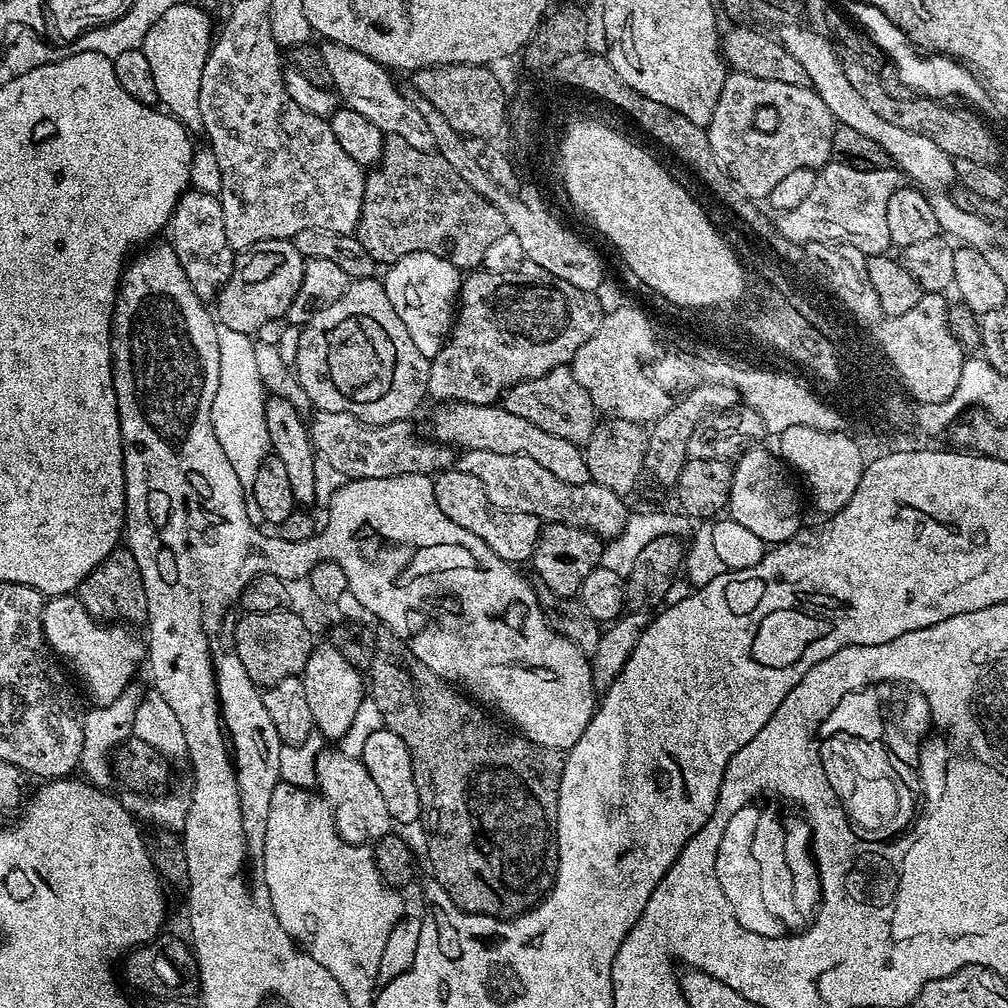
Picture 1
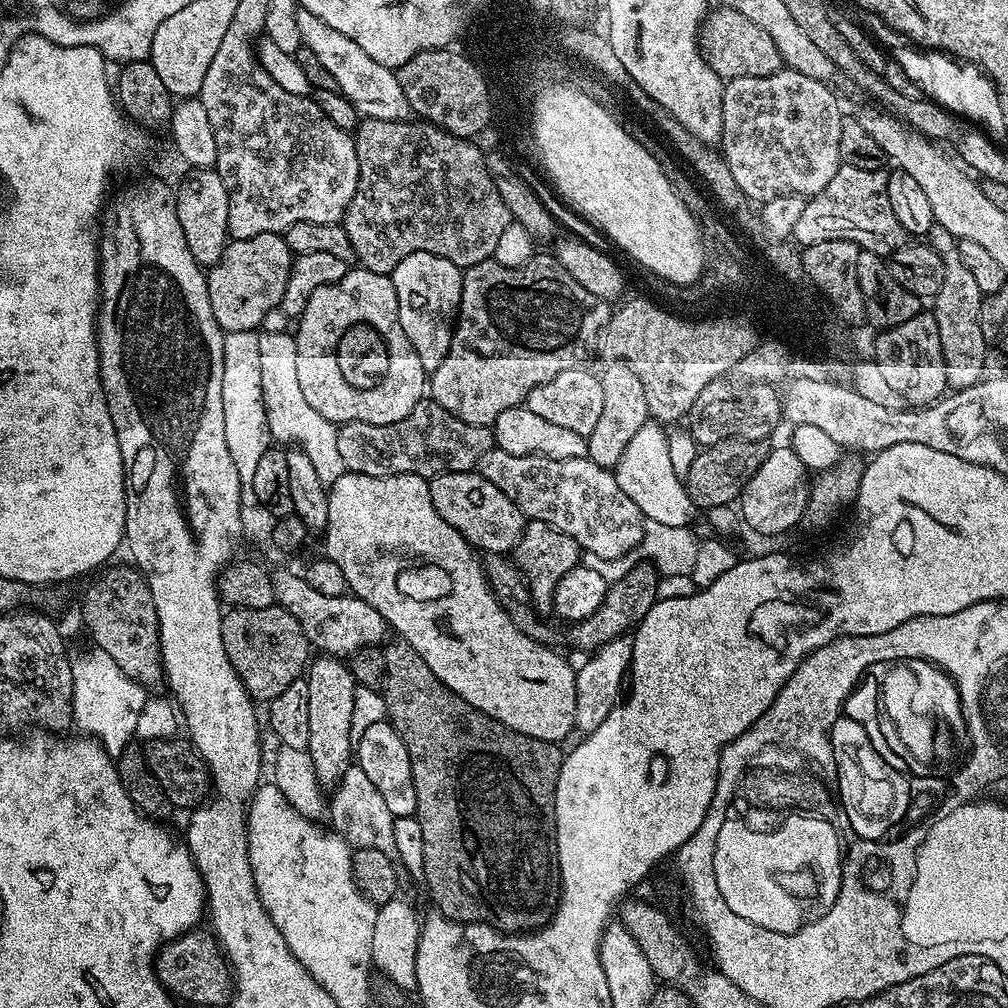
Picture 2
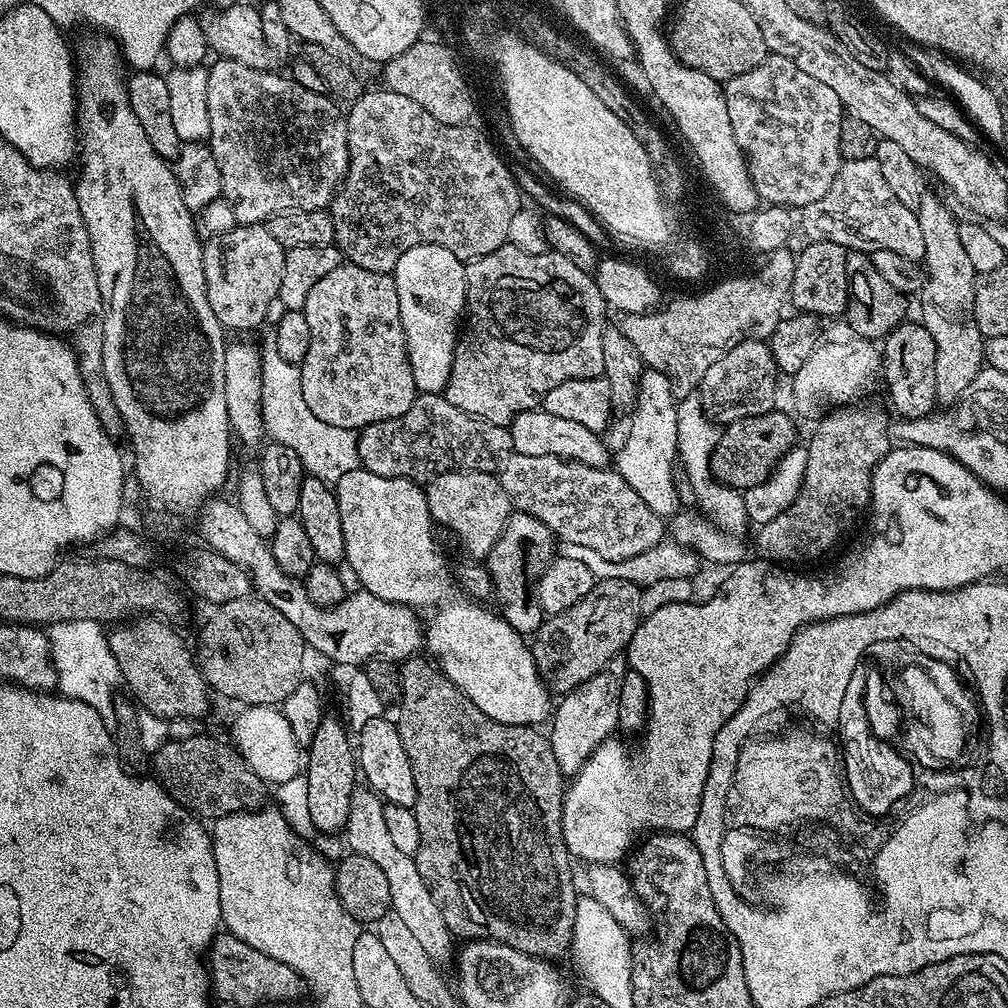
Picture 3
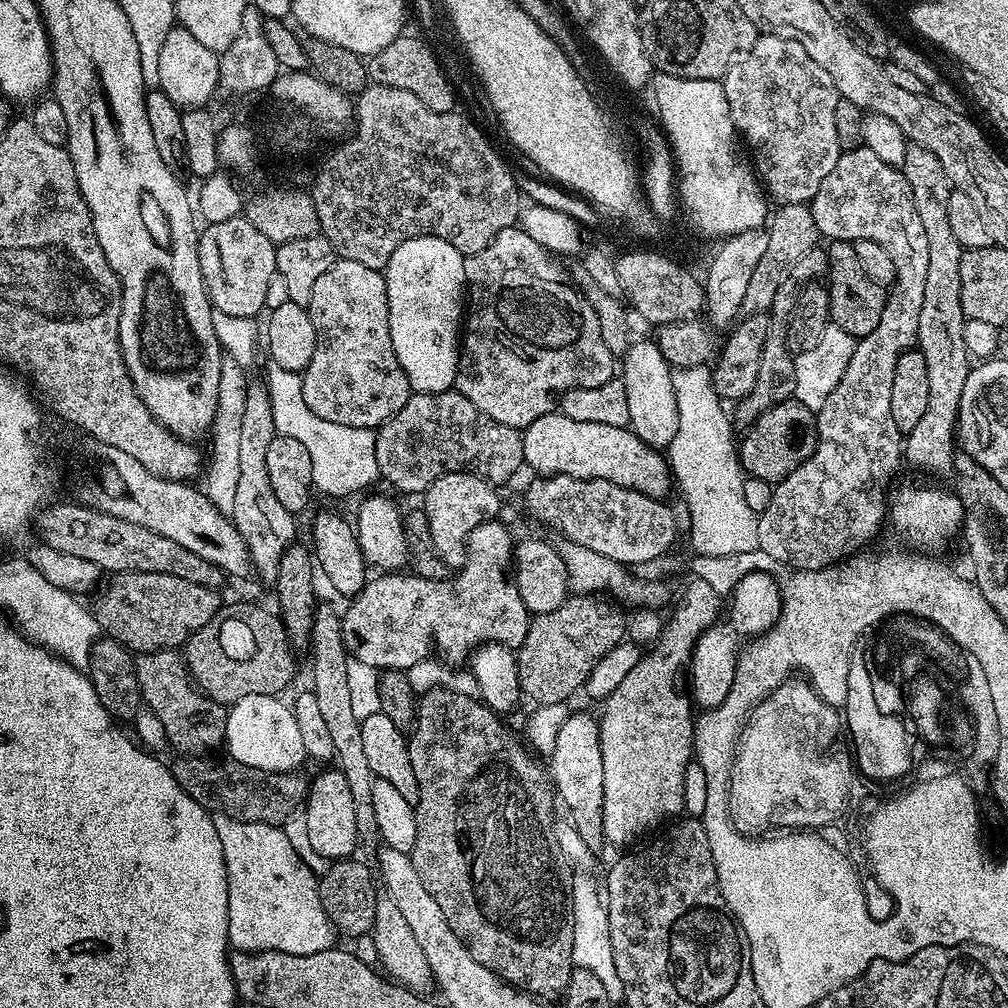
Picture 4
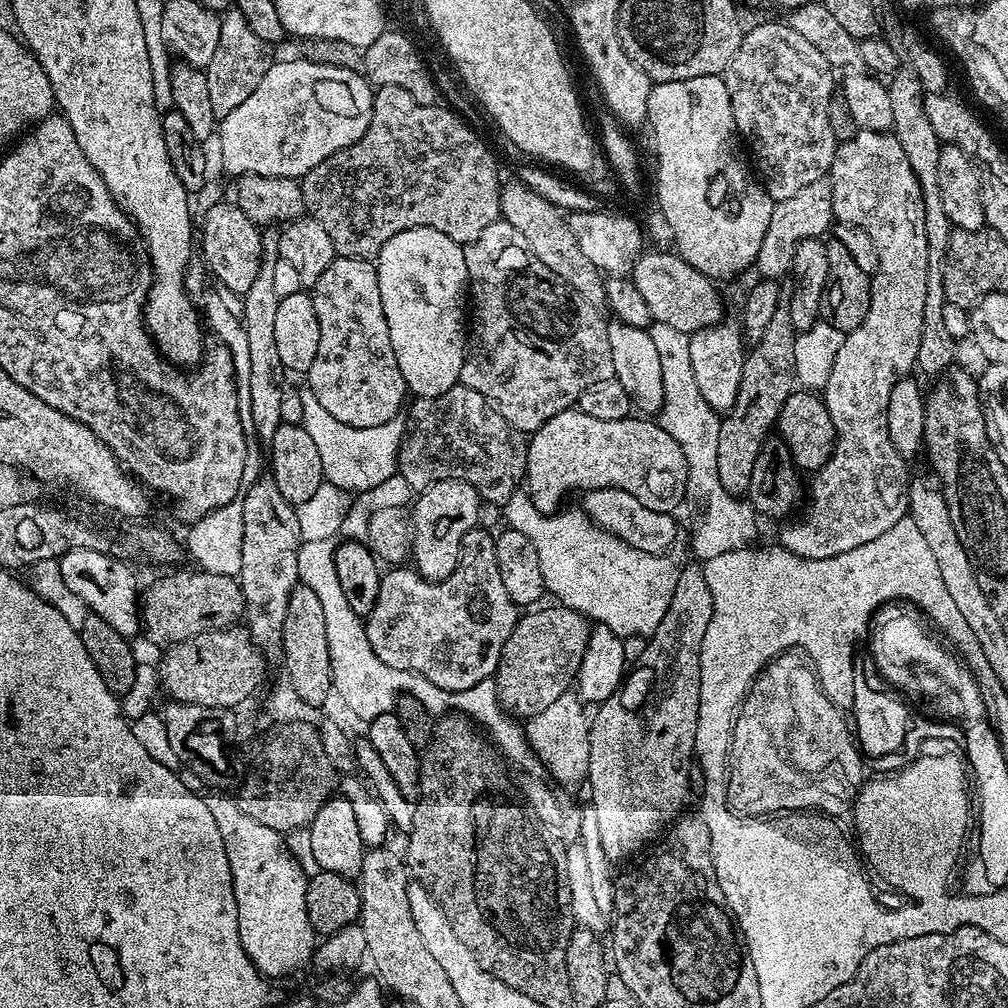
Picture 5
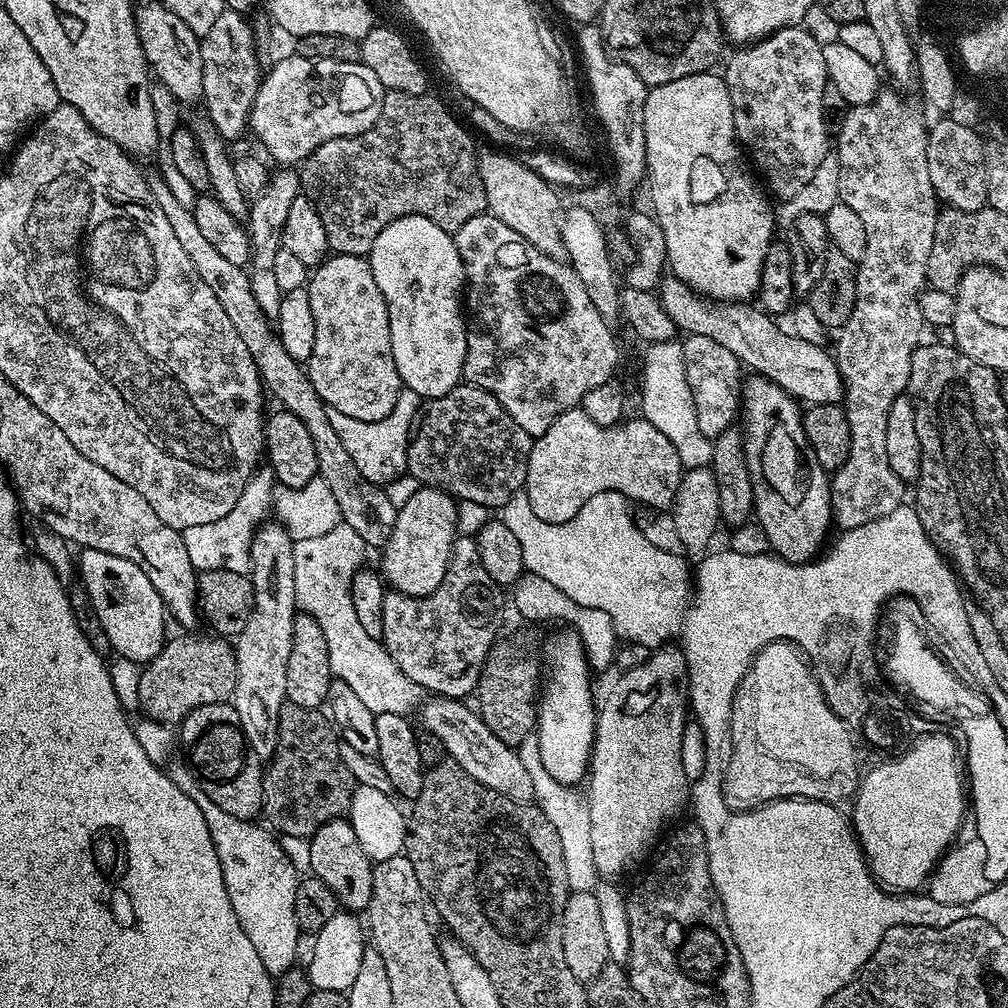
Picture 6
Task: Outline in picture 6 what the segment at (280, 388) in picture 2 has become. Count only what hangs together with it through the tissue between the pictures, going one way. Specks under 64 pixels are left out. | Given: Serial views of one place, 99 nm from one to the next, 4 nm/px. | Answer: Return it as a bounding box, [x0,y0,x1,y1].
[328,388,421,486]

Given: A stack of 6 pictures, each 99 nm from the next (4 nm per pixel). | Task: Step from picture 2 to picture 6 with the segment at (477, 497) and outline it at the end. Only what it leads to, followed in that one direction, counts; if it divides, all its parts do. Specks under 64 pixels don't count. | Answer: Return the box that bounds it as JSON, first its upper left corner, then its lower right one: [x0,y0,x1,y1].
[378,486,458,596]

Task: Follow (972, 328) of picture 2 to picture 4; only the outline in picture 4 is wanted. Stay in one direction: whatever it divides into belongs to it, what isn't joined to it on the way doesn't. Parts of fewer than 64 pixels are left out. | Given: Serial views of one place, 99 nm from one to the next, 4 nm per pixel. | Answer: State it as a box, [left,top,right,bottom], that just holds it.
[902,143,970,478]

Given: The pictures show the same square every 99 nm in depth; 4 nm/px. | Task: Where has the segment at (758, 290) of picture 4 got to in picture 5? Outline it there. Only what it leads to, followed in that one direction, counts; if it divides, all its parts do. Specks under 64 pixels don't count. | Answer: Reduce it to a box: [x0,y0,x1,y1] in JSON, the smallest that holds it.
[755,178,833,281]

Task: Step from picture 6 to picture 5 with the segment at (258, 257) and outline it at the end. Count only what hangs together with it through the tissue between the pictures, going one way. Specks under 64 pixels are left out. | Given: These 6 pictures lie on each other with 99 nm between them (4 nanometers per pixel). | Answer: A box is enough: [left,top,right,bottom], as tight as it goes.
[242,227,282,442]

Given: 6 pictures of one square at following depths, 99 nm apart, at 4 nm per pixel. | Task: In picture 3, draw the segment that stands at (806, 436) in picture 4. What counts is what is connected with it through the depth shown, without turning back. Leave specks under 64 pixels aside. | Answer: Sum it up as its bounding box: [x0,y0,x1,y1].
[712,410,796,490]

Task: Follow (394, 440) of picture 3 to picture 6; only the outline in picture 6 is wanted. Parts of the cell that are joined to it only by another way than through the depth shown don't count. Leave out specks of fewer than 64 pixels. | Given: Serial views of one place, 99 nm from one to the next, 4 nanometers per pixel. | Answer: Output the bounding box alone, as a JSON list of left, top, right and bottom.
[407,382,533,510]

